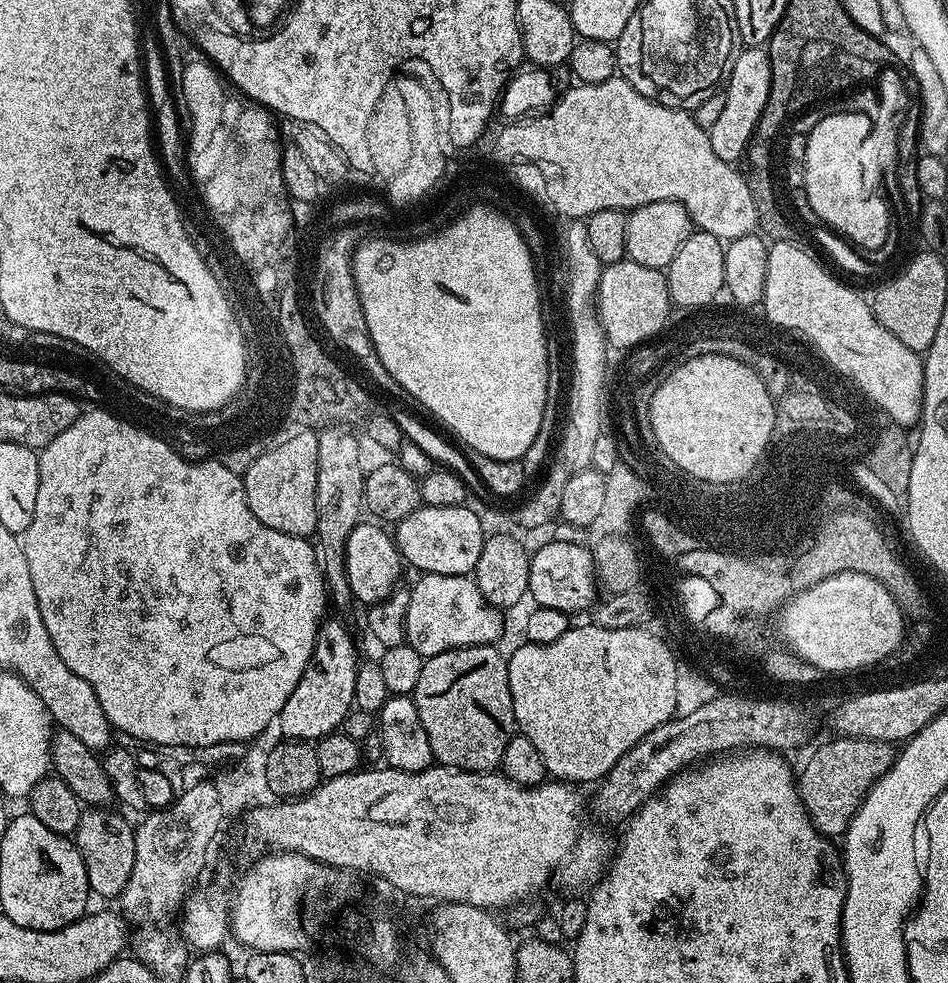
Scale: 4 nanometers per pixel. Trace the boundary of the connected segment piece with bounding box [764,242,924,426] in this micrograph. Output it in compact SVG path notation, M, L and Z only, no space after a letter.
M776 242L768 249L764 293L771 318L794 330L802 330L806 338L811 338L823 352L830 354L832 360L839 362L840 370L852 372L853 378L860 380L860 385L869 388L876 395L876 401L884 404L887 412L892 412L896 422L905 426L919 425L924 415L924 361L921 353L910 350L910 346L902 346L902 342L878 322L865 297L863 300L854 289L835 280L810 253L792 243Z

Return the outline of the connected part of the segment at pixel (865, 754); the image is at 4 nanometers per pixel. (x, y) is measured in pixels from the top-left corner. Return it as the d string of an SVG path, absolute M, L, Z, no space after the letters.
M840 736L824 744L798 772L800 800L812 825L823 836L843 837L854 814L859 810L864 795L890 770L896 761L897 749L887 740L867 740L857 736Z

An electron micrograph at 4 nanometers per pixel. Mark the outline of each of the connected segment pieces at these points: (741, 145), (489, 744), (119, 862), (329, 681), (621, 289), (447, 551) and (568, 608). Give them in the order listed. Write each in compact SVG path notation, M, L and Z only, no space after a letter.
M744 46L741 49L741 52L739 49L735 53L726 73L726 87L722 92L726 98L726 106L722 106L722 115L718 117L718 122L714 122L714 126L707 129L714 154L718 154L718 158L730 165L735 165L736 159L739 156L741 159L747 153L748 143L770 94L770 58L767 47Z
M480 644L446 650L425 659L414 699L437 765L467 772L491 772L500 768L516 719L510 698L508 662L505 653L498 649L495 645Z
M92 806L81 811L80 821L74 833L76 849L82 854L86 866L88 887L100 896L118 898L124 892L126 882L130 882L130 870L134 870L135 827L124 816L119 816L108 806Z
M325 619L314 646L314 654L298 682L294 694L286 698L280 718L282 730L289 740L315 742L329 736L343 725L354 705L354 678L356 677L356 640L340 620Z
M627 258L605 264L596 283L595 314L609 345L632 344L668 324L674 305L667 275L661 269L638 266Z
M464 504L458 506L421 506L395 525L394 539L405 565L413 564L417 573L433 572L434 574L450 574L451 576L467 576L475 573L478 566L478 554L482 554L482 546L486 533L479 521L475 507L468 508Z
M550 540L541 549L533 551L530 556L530 582L528 583L528 596L536 599L535 603L541 608L553 608L569 614L575 612L587 613L597 603L598 581L596 567L592 561L592 552L583 543L560 542Z

